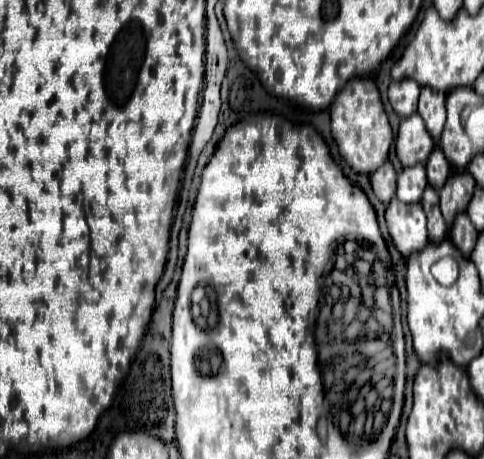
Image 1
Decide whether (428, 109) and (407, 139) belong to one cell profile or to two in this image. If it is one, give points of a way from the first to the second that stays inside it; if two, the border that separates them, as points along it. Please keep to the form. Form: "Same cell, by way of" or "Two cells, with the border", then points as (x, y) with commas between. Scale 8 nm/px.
Two cells, with the border (417, 111), (418, 114), (420, 114), (420, 116), (422, 116), (422, 118), (424, 119), (426, 130), (428, 130), (430, 136), (432, 136), (436, 144)

